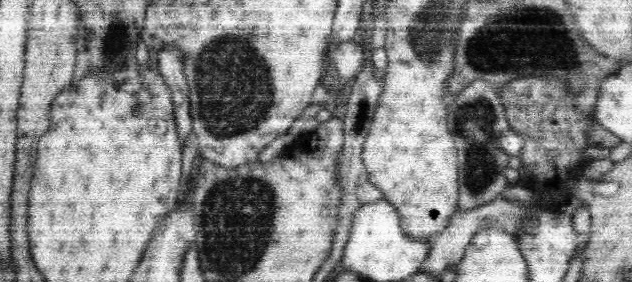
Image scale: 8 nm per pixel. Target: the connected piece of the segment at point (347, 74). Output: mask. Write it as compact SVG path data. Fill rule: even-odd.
M354 40L341 44L339 48L331 52L330 57L340 77L339 80L342 83L340 91L342 92L347 81L352 81L361 70L364 61L363 48L361 43Z

